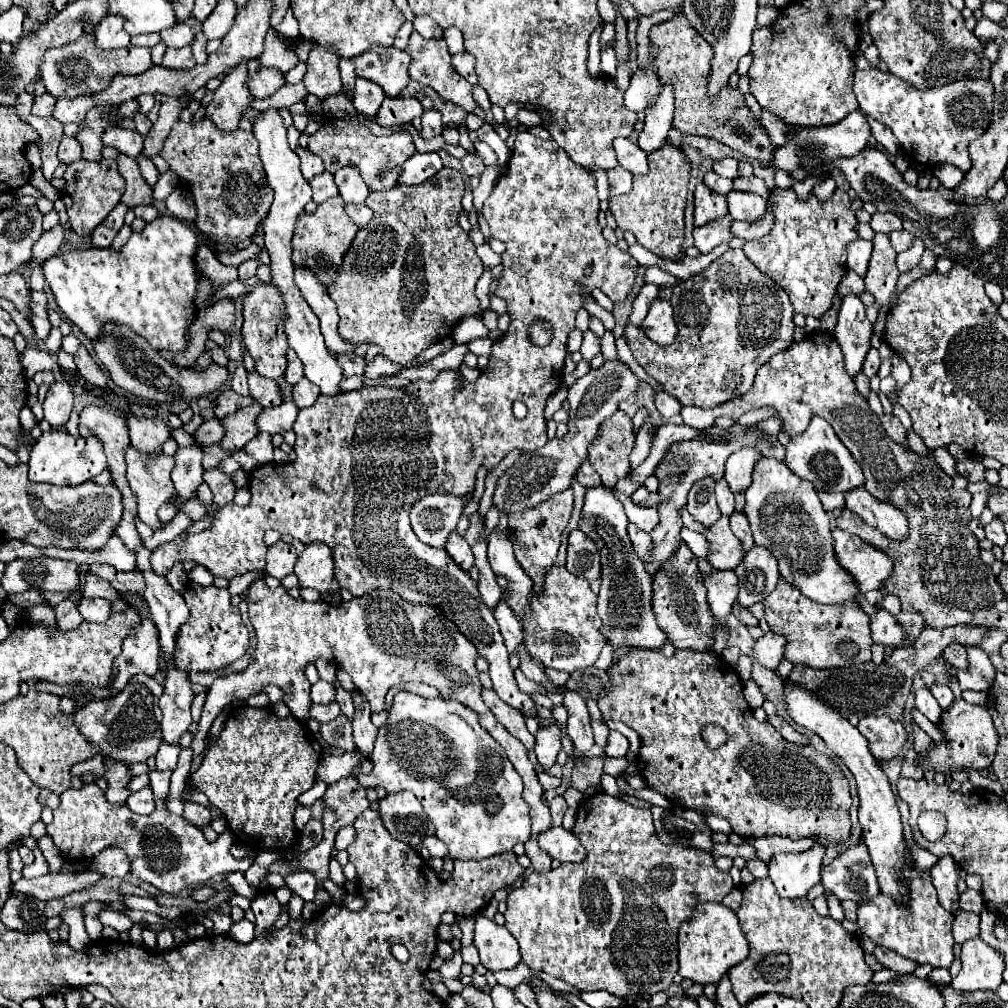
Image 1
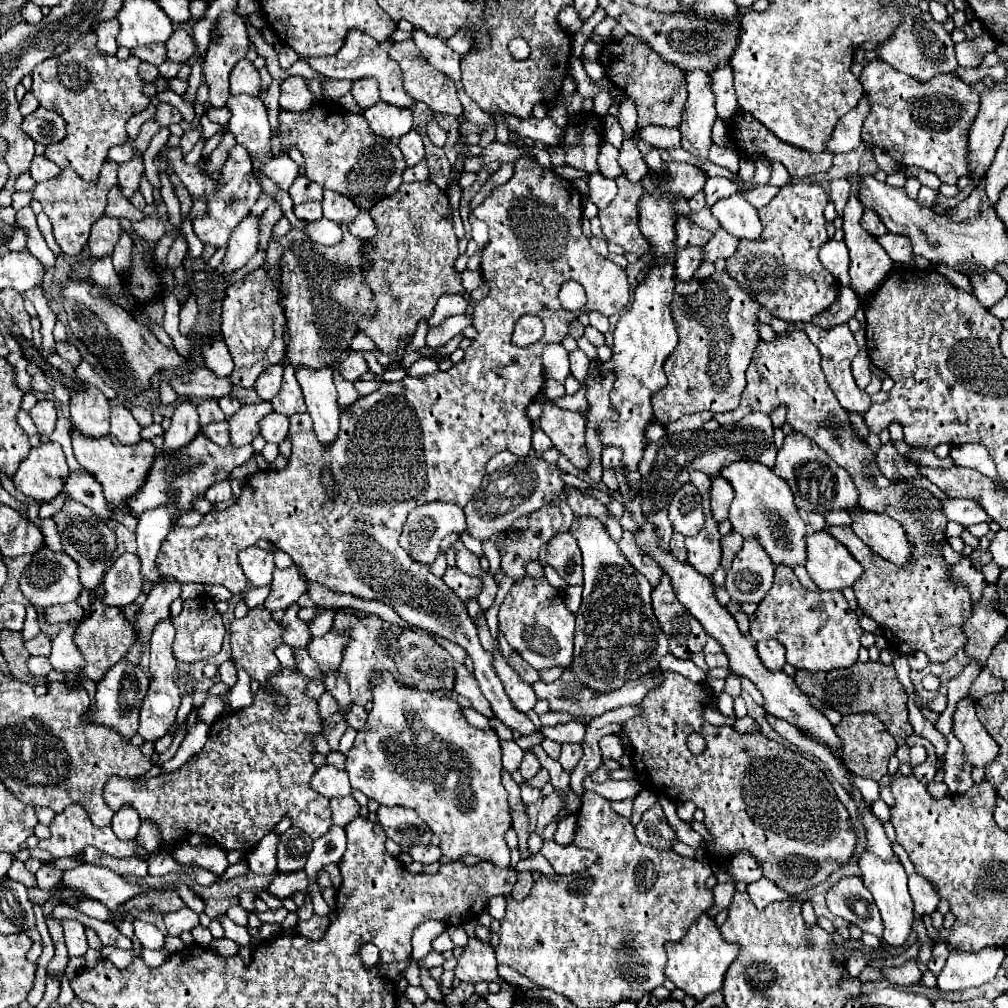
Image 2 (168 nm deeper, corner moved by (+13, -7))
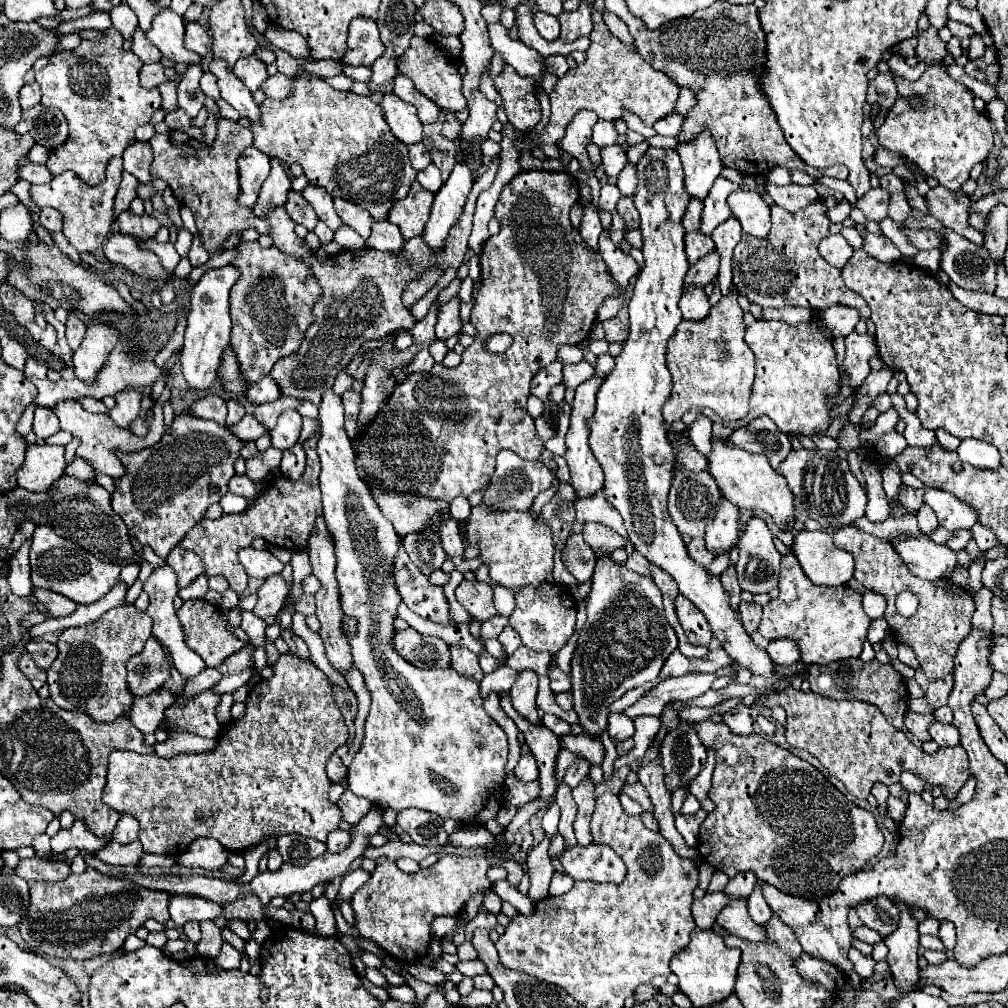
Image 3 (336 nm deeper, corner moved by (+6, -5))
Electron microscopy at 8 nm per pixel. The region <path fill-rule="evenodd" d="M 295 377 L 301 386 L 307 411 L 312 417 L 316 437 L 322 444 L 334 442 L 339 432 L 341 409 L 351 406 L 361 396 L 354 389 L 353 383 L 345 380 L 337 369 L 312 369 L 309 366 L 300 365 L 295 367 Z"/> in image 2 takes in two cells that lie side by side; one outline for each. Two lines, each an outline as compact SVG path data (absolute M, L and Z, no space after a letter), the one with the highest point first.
M300 365L295 367L295 377L312 417L316 437L322 444L334 442L339 432L341 408L333 384L333 369L312 369Z
M333 369L333 384L337 390L337 402L341 409L344 409L345 406L351 406L357 398L361 397L354 389L353 383L345 380L337 369Z

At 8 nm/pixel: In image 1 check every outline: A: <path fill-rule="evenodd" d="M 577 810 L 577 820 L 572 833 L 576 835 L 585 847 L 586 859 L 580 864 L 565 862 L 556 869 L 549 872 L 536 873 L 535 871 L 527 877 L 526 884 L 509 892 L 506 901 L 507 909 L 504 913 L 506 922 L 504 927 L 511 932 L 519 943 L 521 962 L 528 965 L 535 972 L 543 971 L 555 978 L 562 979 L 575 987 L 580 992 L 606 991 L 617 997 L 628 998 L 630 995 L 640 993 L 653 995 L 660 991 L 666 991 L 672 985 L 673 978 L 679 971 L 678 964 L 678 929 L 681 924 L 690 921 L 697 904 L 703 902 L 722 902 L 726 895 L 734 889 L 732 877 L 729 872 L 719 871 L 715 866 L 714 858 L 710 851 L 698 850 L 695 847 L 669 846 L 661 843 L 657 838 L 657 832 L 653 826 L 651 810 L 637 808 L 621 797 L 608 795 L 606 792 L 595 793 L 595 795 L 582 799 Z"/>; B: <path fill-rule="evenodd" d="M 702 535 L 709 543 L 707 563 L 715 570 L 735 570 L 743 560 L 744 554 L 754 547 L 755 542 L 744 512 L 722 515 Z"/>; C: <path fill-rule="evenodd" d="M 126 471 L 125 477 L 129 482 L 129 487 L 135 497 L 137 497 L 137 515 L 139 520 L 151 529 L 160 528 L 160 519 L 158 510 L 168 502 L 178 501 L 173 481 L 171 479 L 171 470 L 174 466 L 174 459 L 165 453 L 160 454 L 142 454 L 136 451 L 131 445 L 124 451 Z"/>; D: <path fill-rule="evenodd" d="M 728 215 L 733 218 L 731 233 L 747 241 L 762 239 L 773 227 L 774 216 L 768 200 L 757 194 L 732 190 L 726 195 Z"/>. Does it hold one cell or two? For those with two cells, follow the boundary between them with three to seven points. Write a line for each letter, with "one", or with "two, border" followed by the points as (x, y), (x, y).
A: one
B: two, border (729, 516), (730, 529), (740, 542), (744, 553)
C: one
D: two, border (768, 209), (762, 217), (754, 222), (733, 220)

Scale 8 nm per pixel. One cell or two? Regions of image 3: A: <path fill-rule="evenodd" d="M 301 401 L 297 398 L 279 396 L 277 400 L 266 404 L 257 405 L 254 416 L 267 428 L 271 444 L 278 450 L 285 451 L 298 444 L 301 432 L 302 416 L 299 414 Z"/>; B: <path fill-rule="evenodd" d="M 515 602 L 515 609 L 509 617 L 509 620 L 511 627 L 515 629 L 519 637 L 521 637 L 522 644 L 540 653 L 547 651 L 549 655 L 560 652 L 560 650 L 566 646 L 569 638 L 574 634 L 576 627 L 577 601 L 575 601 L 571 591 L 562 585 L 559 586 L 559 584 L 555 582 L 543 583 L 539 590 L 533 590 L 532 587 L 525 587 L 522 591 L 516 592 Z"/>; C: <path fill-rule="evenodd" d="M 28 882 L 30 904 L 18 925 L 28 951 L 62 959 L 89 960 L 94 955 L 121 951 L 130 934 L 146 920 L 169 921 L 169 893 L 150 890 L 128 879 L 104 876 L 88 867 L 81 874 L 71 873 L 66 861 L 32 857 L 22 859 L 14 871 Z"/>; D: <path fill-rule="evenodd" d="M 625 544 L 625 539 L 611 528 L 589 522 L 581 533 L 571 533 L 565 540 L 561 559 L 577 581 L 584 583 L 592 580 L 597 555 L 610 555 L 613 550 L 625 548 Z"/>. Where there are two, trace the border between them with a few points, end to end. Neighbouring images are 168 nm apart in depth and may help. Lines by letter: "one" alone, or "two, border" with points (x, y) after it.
A: two, border (297, 409), (287, 409), (268, 431)
B: one
C: two, border (71, 874), (57, 882), (38, 880), (28, 882)
D: two, border (581, 533), (582, 539), (596, 555)

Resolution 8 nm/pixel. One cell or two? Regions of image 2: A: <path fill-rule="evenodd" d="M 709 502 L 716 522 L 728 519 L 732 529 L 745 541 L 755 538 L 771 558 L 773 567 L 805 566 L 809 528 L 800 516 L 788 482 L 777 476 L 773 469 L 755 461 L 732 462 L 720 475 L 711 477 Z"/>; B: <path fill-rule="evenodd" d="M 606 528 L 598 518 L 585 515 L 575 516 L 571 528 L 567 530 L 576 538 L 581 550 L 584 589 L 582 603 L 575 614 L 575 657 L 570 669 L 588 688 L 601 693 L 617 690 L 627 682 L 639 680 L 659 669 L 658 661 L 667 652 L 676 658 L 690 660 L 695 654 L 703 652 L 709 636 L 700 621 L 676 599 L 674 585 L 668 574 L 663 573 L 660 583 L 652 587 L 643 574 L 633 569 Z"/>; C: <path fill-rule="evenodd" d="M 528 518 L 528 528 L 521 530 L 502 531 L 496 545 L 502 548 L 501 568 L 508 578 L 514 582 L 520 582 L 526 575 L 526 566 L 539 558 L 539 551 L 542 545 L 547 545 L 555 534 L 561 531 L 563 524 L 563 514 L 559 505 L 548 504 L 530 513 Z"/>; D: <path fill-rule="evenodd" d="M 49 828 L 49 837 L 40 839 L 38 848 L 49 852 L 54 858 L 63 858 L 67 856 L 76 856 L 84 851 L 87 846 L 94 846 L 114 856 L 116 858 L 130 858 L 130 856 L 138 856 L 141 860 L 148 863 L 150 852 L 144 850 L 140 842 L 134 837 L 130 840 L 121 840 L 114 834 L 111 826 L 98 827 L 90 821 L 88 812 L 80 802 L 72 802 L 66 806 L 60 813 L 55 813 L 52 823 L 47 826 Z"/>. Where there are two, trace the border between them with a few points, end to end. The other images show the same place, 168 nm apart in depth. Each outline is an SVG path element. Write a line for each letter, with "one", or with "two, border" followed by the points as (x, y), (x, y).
A: two, border (718, 475), (721, 475), (731, 485), (733, 490), (733, 499), (728, 509), (727, 518)
B: two, border (653, 587), (650, 592), (652, 613), (667, 639), (669, 651)
C: one
D: one

